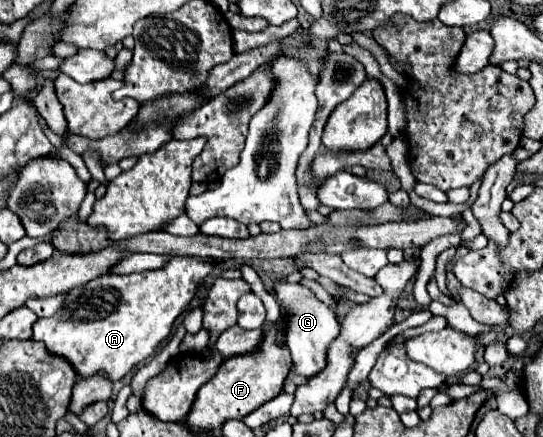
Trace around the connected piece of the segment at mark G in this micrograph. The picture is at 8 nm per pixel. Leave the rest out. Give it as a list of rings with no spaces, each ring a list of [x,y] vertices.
[[[279,279],[273,283],[273,293],[275,293],[279,309],[287,321],[285,323],[285,335],[287,335],[285,339],[287,339],[287,347],[293,357],[295,371],[309,379],[315,373],[319,373],[319,369],[323,369],[323,365],[327,363],[325,361],[327,345],[339,335],[339,321],[337,321],[335,313],[325,303],[321,303],[309,287],[305,287],[301,283],[287,283],[287,281]]]

